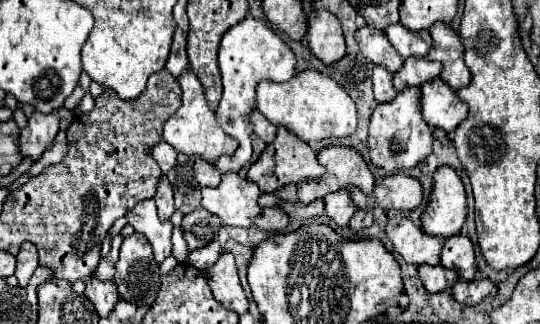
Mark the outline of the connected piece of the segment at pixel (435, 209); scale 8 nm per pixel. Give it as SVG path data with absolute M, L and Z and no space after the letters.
M448 165L436 169L434 189L420 221L428 235L452 237L460 233L466 221L466 195L462 179Z

